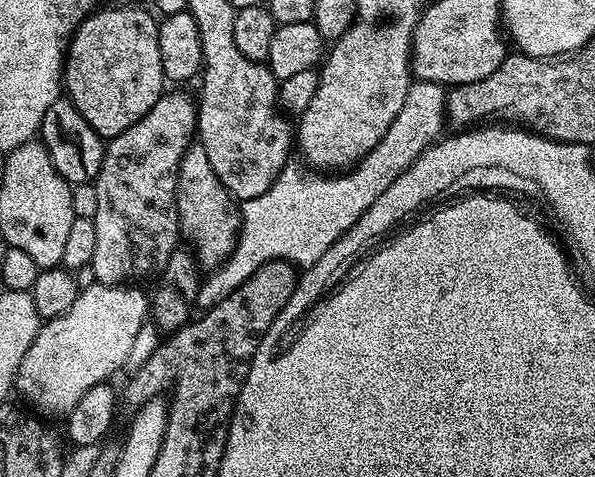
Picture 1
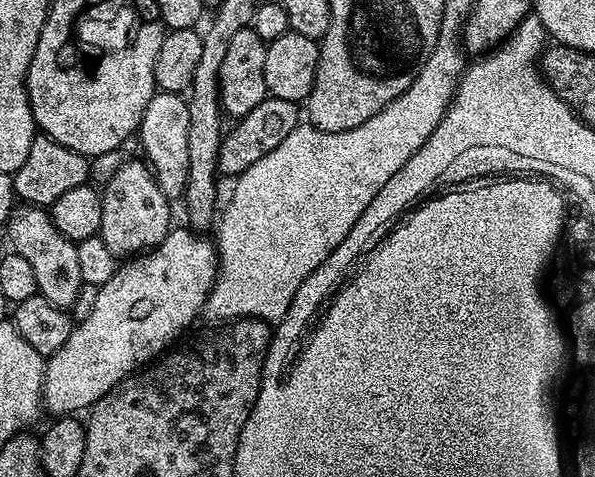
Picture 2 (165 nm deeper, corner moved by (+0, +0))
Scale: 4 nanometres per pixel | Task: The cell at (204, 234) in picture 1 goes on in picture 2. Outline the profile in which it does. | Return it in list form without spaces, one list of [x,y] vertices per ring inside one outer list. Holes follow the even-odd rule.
[[[157,91],[140,119],[138,140],[140,136],[140,148],[144,151],[143,159],[152,169],[162,194],[169,198],[183,197],[184,187],[188,185],[190,170],[190,150],[186,143],[188,135],[190,135],[190,110],[187,99],[179,92]]]

